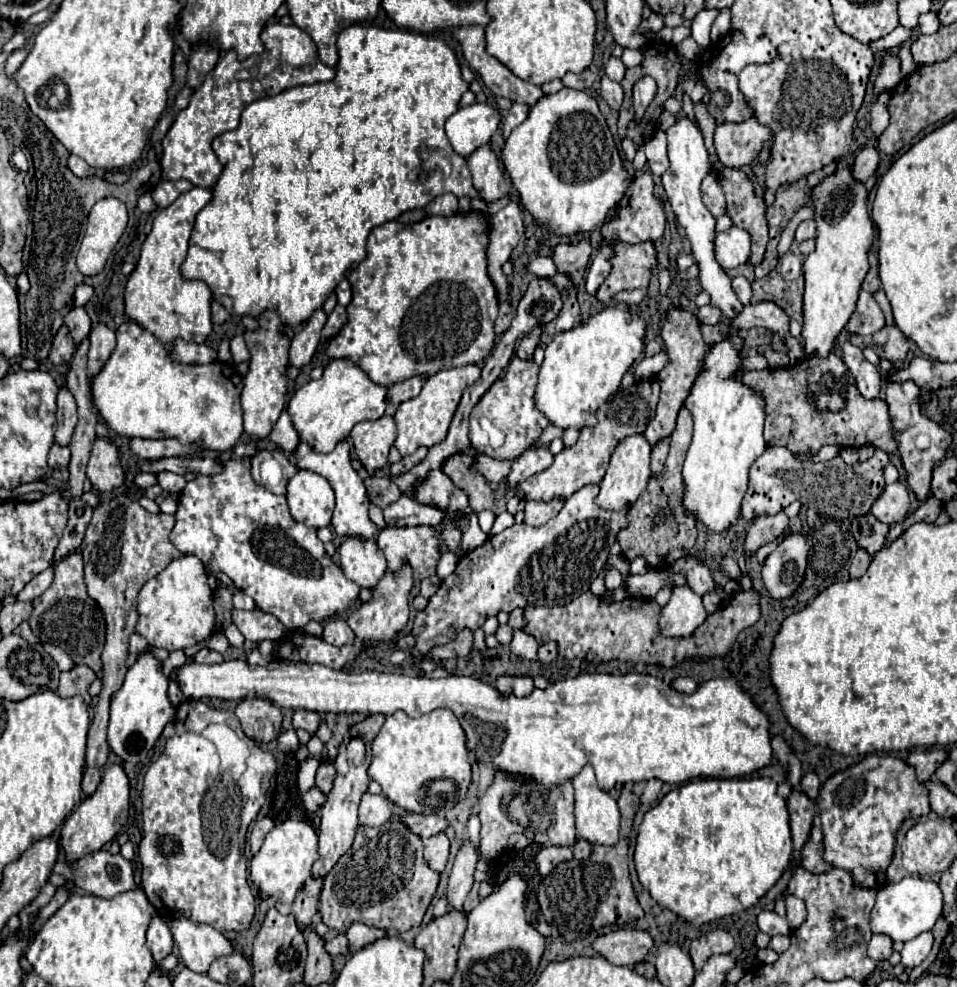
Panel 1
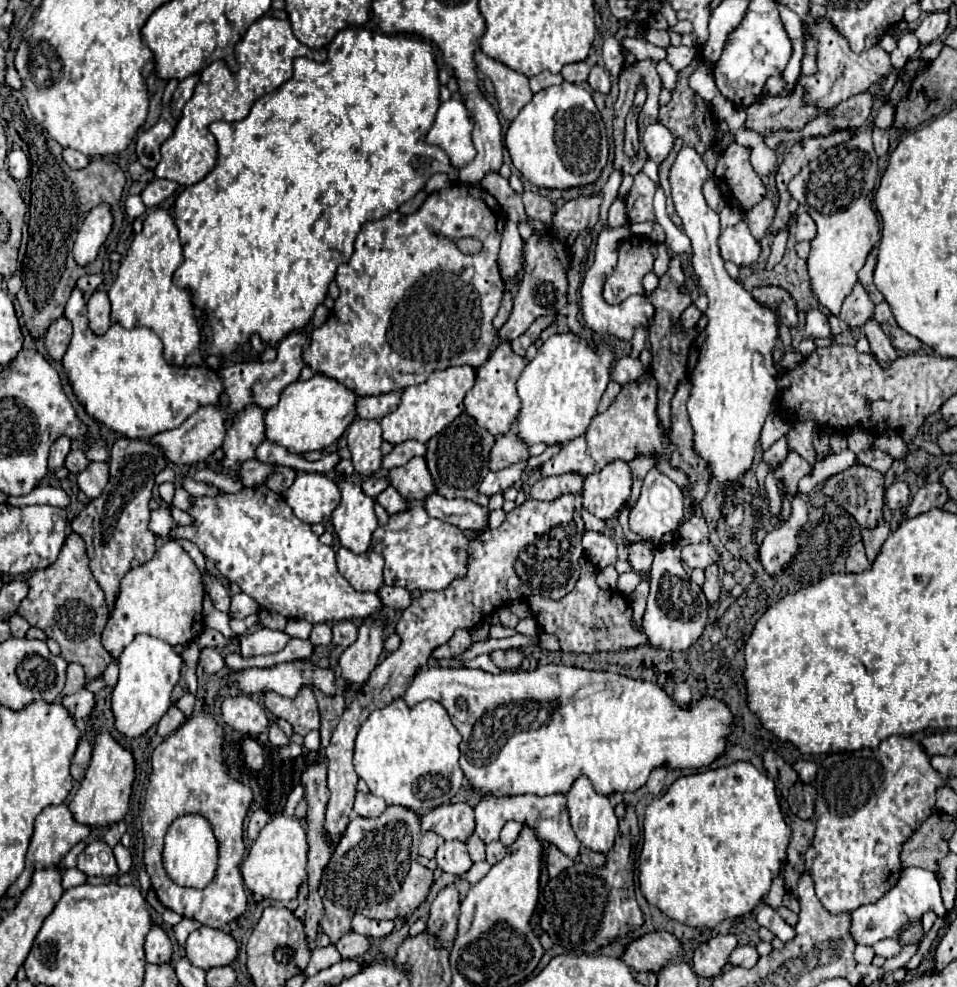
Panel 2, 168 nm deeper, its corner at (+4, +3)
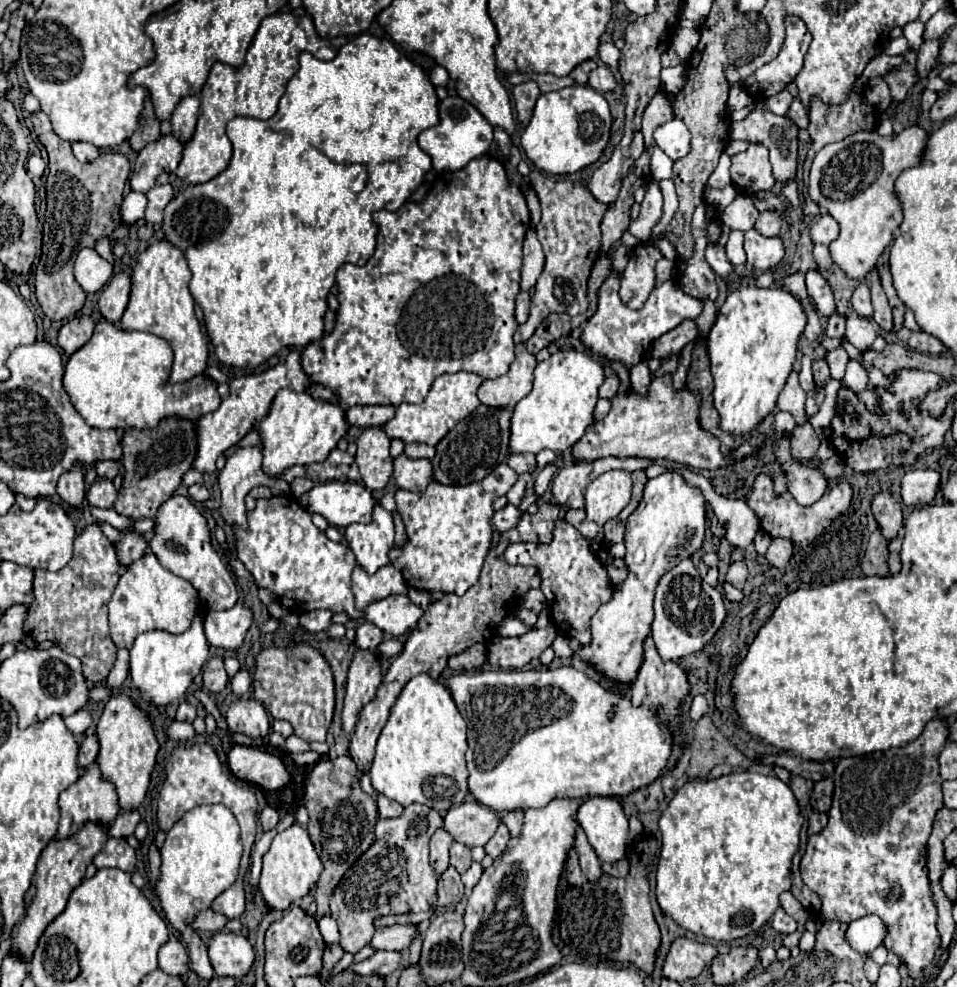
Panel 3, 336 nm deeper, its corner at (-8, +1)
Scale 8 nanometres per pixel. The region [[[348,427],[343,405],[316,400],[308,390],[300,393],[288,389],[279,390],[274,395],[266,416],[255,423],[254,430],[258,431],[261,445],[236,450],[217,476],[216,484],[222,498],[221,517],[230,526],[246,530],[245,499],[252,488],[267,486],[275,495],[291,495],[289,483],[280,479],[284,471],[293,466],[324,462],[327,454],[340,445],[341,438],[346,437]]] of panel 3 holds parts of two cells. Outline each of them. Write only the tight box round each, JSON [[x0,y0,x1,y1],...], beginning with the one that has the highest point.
[[254,390,348,478],[217,446,291,530]]

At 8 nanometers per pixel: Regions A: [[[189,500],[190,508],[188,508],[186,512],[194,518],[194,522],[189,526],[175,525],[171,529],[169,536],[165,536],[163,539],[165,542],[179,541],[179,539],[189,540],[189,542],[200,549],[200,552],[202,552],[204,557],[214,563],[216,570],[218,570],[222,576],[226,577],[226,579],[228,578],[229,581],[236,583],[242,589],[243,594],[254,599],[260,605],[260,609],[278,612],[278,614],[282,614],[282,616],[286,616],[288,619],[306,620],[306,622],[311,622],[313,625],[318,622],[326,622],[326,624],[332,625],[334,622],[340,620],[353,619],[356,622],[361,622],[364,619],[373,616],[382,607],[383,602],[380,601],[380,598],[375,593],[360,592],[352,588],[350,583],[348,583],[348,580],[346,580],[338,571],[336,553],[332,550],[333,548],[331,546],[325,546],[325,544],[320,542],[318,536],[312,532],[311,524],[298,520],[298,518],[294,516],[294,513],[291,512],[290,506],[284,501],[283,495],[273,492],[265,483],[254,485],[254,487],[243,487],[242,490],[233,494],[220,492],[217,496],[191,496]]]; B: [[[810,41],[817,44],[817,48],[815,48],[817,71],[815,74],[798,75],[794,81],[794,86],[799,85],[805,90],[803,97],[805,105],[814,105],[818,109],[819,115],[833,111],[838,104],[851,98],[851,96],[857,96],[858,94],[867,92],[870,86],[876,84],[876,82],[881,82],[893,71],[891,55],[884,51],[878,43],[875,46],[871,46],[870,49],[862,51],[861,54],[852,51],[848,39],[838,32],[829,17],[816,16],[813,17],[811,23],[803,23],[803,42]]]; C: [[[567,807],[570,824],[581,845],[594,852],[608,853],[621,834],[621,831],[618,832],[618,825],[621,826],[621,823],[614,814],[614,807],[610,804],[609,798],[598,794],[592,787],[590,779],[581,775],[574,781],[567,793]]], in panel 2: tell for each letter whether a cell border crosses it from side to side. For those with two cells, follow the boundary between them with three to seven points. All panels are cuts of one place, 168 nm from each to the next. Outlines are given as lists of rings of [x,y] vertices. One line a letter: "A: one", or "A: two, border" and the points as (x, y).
A: one
B: one
C: one

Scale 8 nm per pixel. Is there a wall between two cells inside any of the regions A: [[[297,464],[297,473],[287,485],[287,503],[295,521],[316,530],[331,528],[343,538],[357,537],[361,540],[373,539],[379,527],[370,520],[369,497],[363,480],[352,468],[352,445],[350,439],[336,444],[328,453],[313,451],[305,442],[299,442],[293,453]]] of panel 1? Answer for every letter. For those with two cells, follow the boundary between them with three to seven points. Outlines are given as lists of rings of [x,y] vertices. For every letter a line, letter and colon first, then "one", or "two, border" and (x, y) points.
A: two, border (298, 469), (306, 468), (317, 472), (333, 491), (334, 508), (330, 517), (330, 526)

